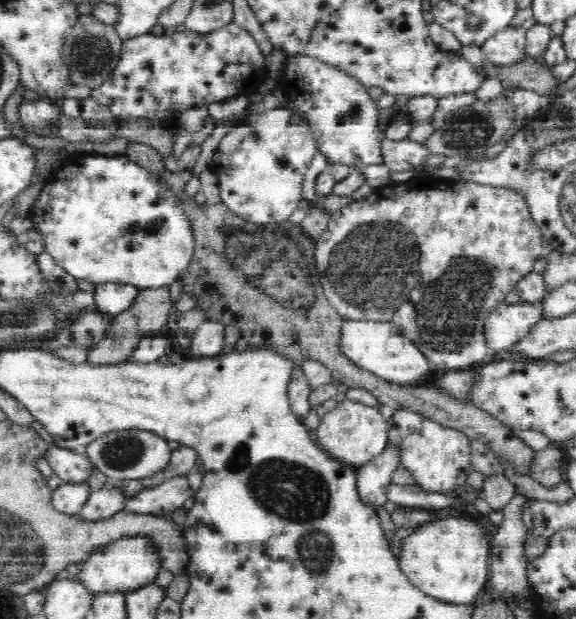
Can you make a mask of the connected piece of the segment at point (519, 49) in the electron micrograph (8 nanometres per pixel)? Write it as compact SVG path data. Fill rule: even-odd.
M506 28L482 46L485 59L499 66L514 66L527 60L528 32L524 28Z

